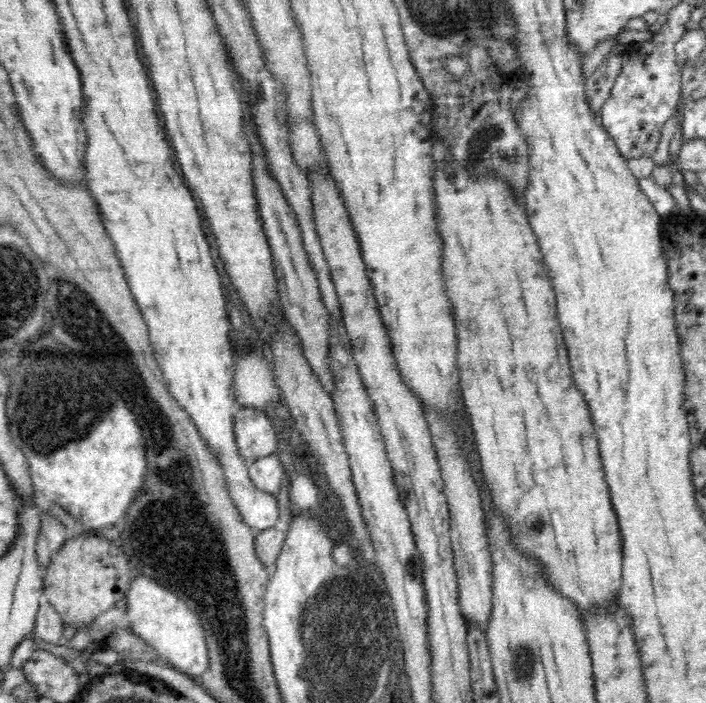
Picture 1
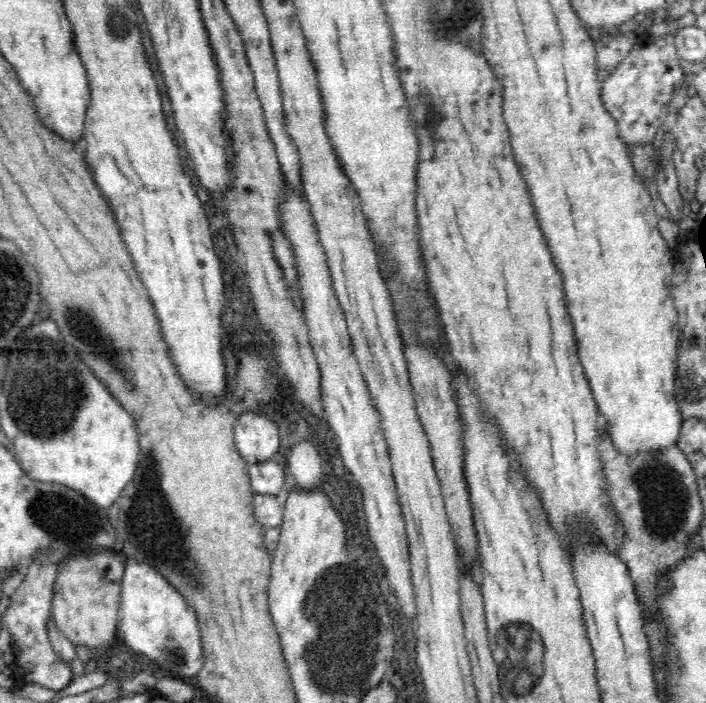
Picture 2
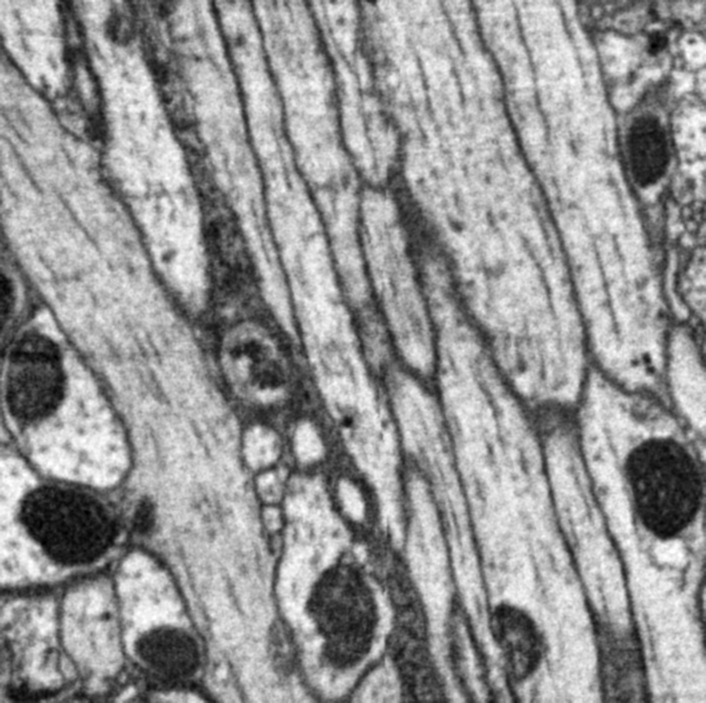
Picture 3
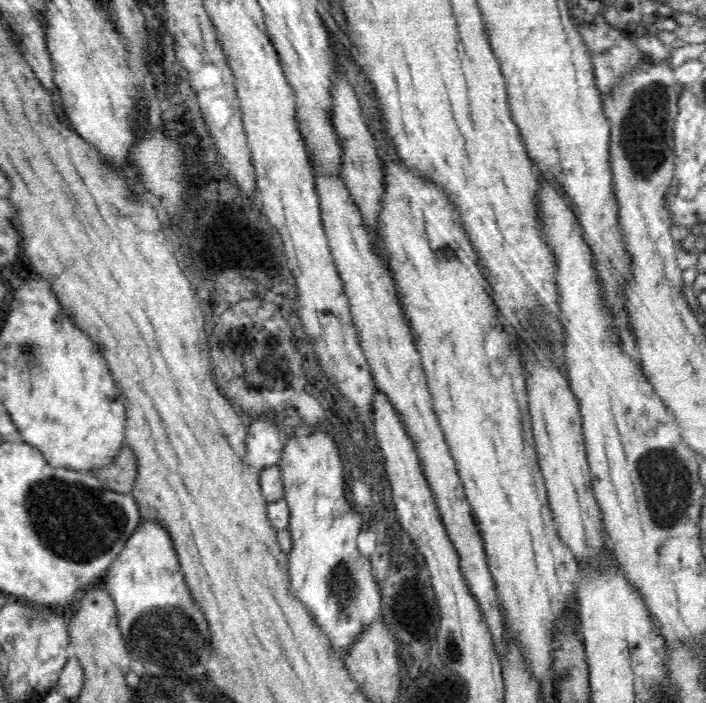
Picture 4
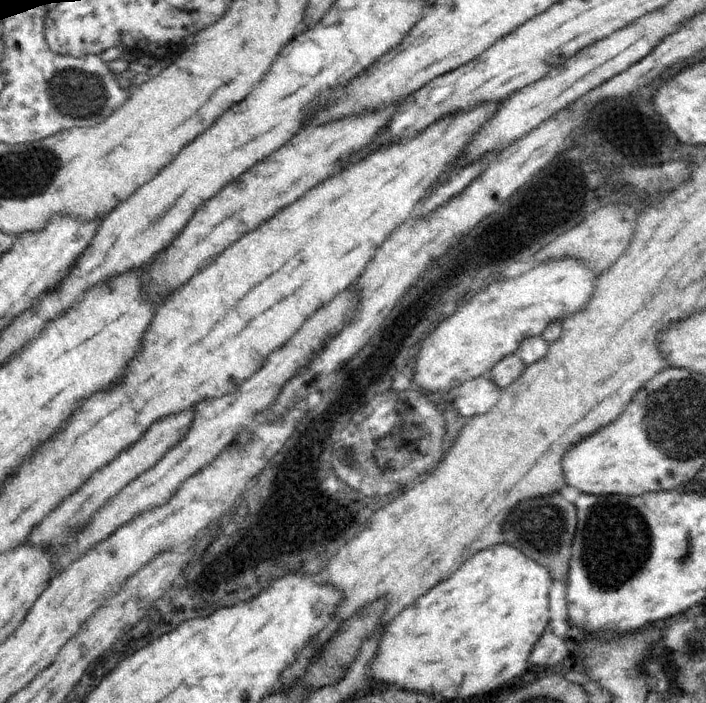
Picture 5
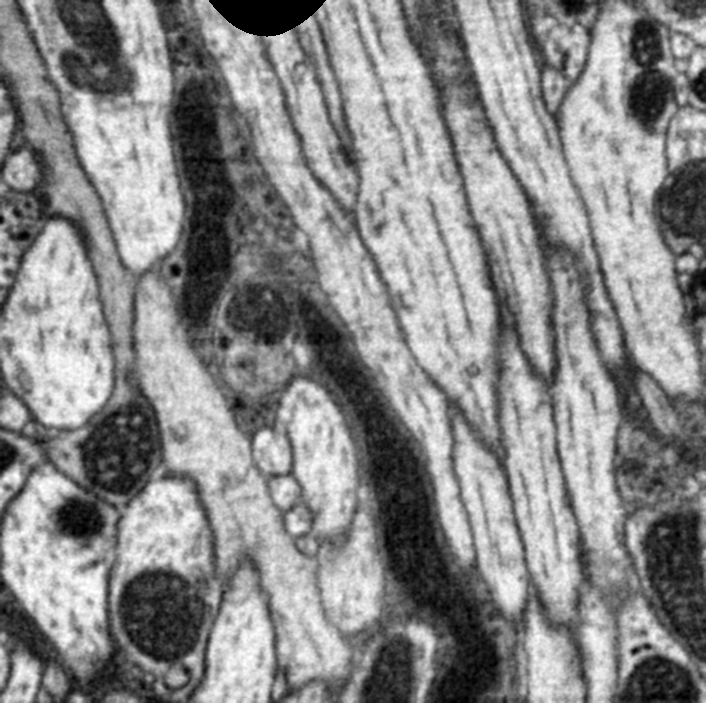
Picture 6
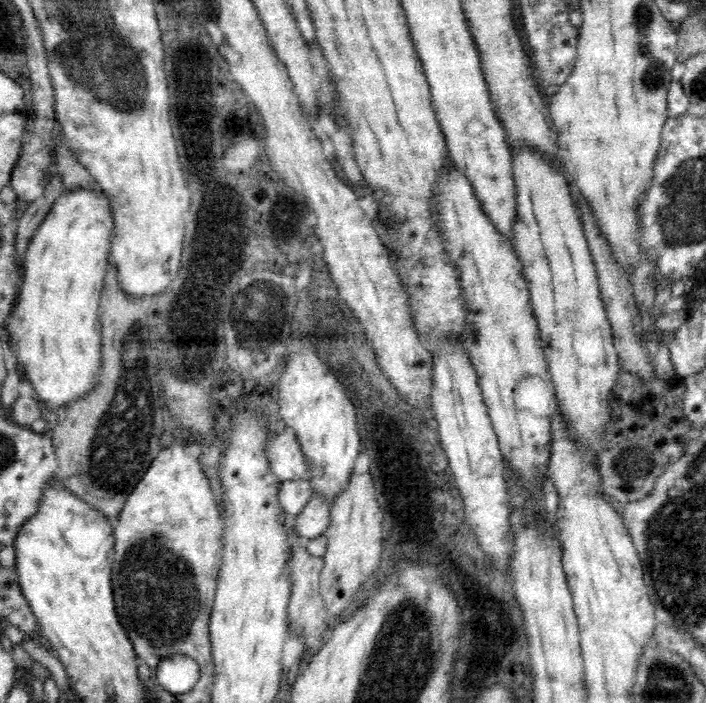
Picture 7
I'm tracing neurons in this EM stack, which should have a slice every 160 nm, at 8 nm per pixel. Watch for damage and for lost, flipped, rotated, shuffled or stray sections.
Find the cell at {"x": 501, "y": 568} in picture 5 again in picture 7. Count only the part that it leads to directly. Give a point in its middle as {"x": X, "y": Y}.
{"x": 56, "y": 335}

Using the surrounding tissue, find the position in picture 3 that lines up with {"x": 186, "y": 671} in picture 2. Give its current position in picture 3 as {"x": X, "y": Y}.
{"x": 186, "y": 677}

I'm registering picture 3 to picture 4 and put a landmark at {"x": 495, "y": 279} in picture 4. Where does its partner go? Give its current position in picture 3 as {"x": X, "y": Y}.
{"x": 495, "y": 273}

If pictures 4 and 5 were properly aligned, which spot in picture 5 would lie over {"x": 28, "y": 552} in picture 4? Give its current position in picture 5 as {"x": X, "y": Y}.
{"x": 663, "y": 575}

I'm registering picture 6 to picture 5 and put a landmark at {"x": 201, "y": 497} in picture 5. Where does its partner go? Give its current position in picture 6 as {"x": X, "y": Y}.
{"x": 277, "y": 155}

